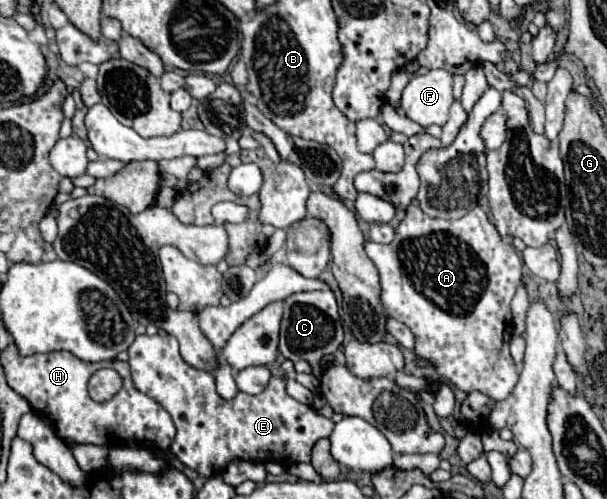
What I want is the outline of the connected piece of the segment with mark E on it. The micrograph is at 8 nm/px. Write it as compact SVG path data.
M142 334L136 336L132 346L128 348L130 354L130 370L132 370L132 380L134 386L152 396L174 420L178 434L174 438L174 444L170 446L170 452L186 464L188 468L196 470L200 476L216 476L220 474L232 460L252 460L252 462L268 462L268 460L278 460L286 464L286 460L310 460L310 450L316 444L316 440L330 436L334 422L318 416L312 406L306 406L302 402L296 402L290 398L284 390L284 378L270 378L270 384L256 396L238 392L232 400L222 400L216 392L216 382L212 372L202 372L198 368L190 368L178 352L178 340L170 334Z

